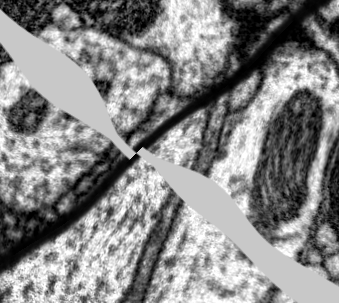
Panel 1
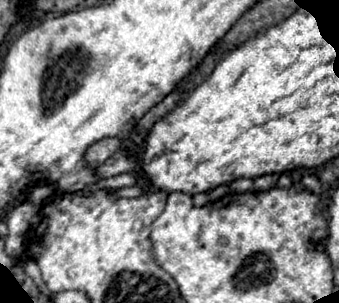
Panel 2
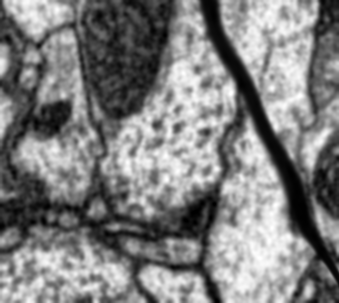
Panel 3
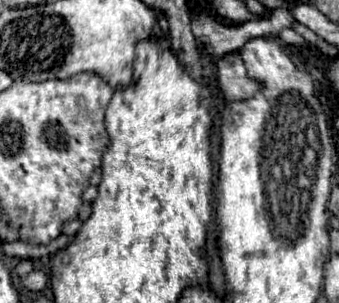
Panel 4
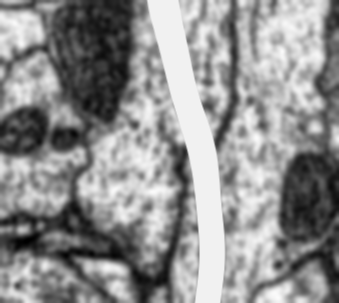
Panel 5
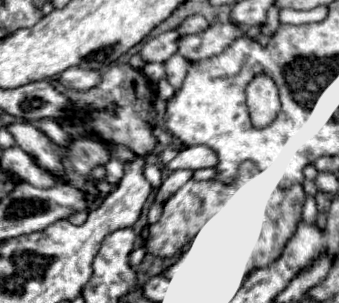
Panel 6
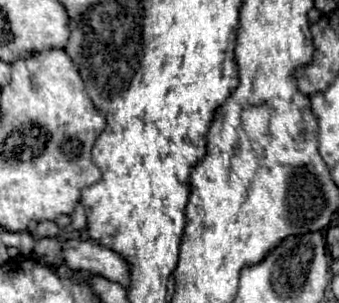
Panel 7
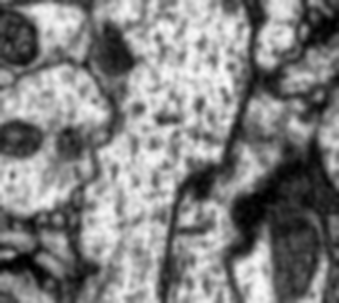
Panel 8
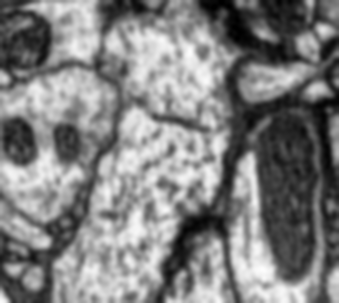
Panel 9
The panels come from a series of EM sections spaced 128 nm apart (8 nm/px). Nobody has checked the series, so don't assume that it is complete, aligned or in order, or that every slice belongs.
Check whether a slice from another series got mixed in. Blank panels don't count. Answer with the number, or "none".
6

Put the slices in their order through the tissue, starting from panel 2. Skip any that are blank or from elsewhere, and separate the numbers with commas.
2, 1, 4, 9, 8, 7, 5, 3

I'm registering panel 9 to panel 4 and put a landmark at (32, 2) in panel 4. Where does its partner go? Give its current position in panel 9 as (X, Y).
(25, 0)

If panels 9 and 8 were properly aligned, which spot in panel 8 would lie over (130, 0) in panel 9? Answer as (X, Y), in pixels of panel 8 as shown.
(135, 4)

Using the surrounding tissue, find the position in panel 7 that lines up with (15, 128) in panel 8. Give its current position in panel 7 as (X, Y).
(14, 135)

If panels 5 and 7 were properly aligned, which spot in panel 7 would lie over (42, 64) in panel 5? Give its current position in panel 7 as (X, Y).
(49, 58)

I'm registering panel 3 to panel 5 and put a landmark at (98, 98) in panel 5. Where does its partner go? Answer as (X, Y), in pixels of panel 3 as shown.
(122, 90)

